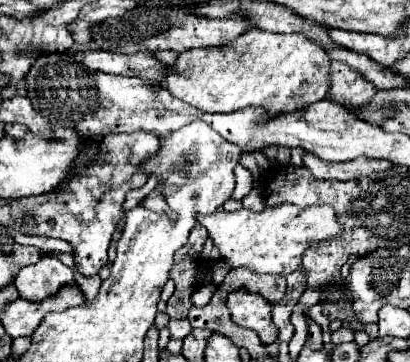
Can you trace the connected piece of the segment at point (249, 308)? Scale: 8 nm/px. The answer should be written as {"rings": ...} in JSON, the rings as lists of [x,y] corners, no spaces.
{"rings":[[[247,289],[233,291],[227,297],[227,309],[233,323],[255,331],[261,343],[267,345],[277,339],[277,327],[271,321],[271,305],[261,295],[249,293]]]}

